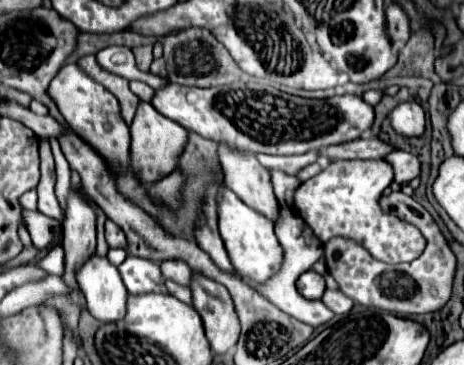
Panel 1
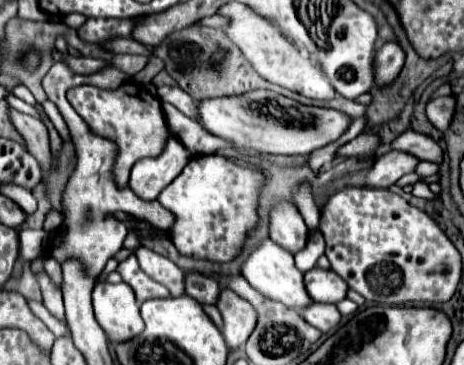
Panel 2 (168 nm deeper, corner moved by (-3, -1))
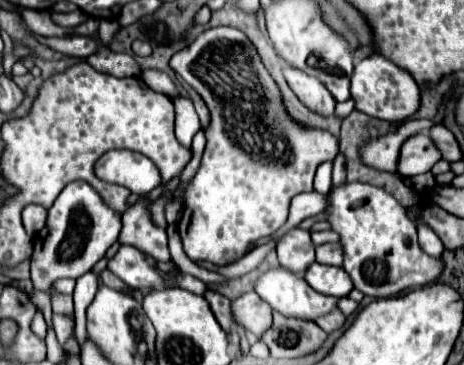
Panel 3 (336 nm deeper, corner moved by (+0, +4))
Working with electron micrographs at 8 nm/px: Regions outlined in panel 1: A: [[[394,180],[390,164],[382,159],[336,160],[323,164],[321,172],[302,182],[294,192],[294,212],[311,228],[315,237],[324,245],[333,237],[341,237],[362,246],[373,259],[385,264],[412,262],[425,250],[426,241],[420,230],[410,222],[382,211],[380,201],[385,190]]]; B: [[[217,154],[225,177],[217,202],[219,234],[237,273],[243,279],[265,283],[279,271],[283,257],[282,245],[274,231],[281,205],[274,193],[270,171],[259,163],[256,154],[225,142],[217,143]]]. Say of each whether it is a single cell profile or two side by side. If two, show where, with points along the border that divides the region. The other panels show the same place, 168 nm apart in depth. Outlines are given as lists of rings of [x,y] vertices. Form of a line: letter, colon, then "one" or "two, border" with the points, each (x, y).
A: one
B: two, border (223, 186), (232, 189), (251, 207), (273, 221)

